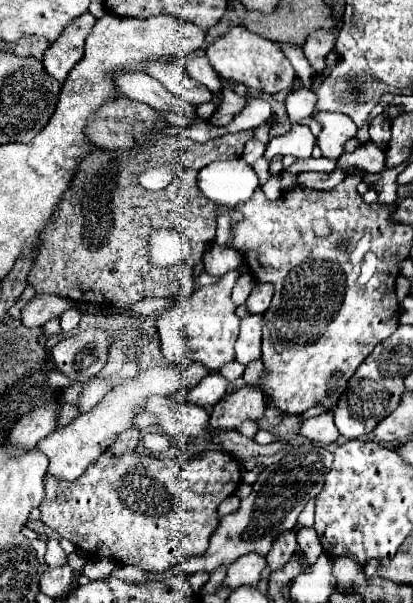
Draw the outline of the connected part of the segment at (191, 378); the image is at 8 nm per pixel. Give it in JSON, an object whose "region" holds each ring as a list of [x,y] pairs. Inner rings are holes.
{"region":[[[111,347],[109,349],[109,357],[105,367],[99,372],[99,376],[109,378],[113,384],[119,385],[113,392],[109,392],[93,410],[79,414],[73,422],[69,422],[65,428],[59,428],[55,432],[51,432],[51,436],[43,438],[37,444],[37,450],[43,452],[49,458],[49,468],[47,474],[57,478],[57,480],[67,480],[73,482],[77,480],[89,464],[93,464],[103,450],[107,450],[119,432],[131,428],[135,416],[137,416],[137,406],[143,406],[145,400],[153,394],[157,396],[171,396],[173,392],[177,392],[183,384],[197,384],[201,378],[207,376],[207,370],[201,364],[193,364],[189,370],[179,372],[173,366],[153,366],[147,370],[141,370],[138,373],[136,363],[123,362],[121,358],[111,362]],[[125,377],[133,380],[127,380],[125,384],[120,384]]]}

